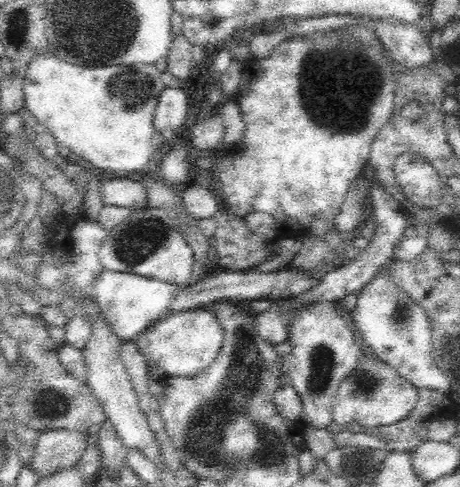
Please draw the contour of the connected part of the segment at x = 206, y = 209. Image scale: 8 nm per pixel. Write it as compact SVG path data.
M204 186L182 188L181 199L186 212L194 219L212 217L221 206L221 200L217 194L206 190Z

